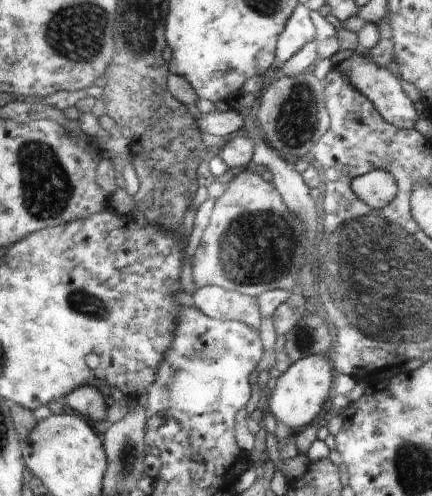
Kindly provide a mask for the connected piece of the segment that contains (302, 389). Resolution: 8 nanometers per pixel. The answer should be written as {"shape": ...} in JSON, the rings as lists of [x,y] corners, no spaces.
{"shape":[[[310,355],[294,362],[275,382],[276,385],[274,385],[270,399],[268,399],[270,414],[278,423],[285,424],[291,430],[307,427],[322,411],[322,405],[328,397],[330,383],[332,383],[332,367],[328,363],[328,357]]]}

